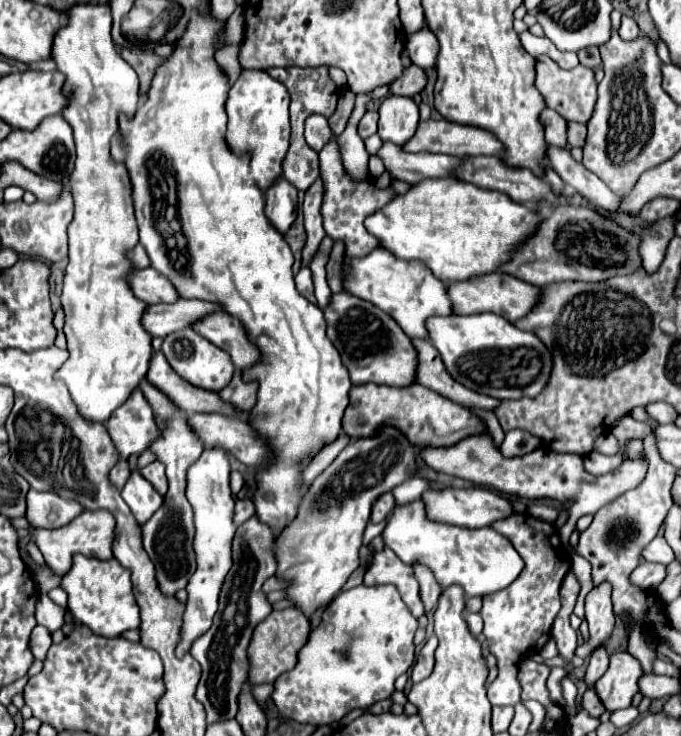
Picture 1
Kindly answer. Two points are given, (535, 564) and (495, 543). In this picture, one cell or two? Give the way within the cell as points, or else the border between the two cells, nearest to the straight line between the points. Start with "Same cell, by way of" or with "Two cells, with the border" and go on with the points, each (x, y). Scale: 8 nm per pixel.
Two cells, with the border (483, 598), (483, 596), (501, 591), (508, 587), (508, 585), (511, 585), (525, 567), (522, 556), (516, 551), (512, 542), (491, 528)

